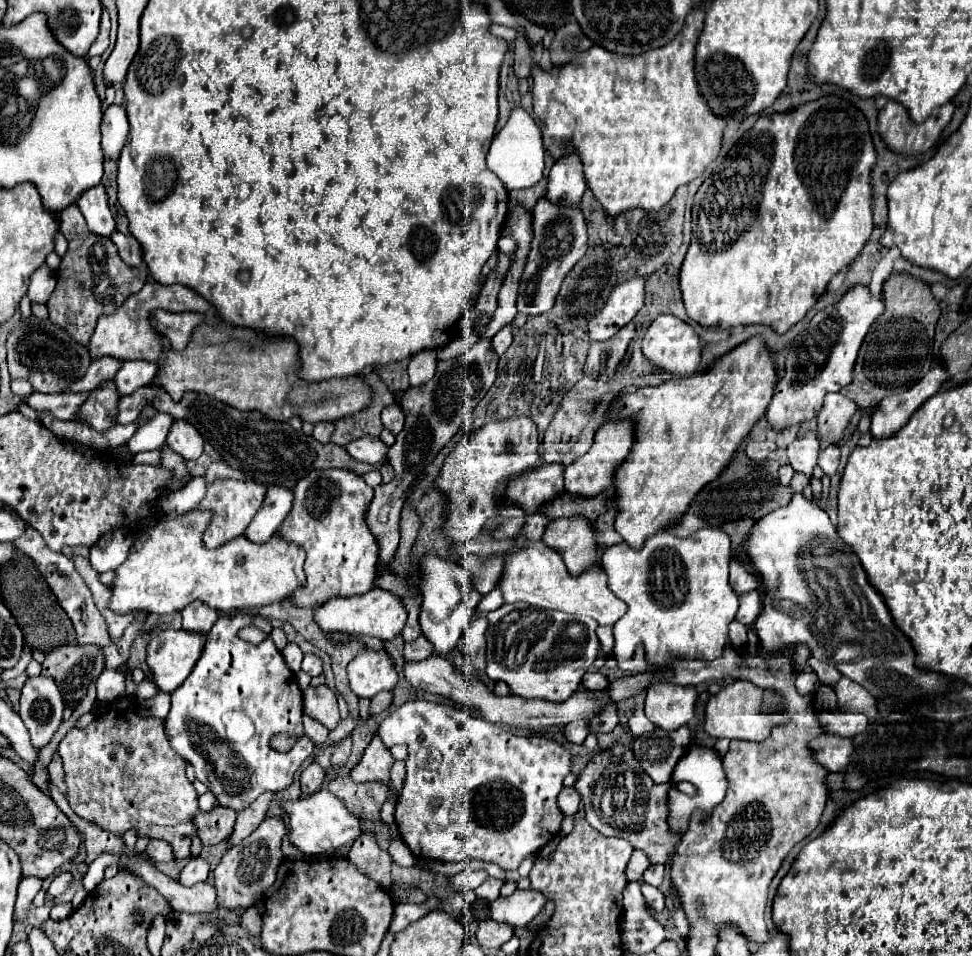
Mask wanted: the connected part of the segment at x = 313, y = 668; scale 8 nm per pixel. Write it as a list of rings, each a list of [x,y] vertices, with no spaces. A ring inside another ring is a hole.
[[[305,654],[303,658],[303,670],[309,674],[309,676],[319,676],[323,672],[321,668],[321,658],[315,656],[315,654]]]

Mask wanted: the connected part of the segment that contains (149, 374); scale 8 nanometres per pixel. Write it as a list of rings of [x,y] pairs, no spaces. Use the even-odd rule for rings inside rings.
[[[123,362],[113,382],[119,394],[133,394],[137,388],[147,386],[157,374],[157,364],[151,362]]]

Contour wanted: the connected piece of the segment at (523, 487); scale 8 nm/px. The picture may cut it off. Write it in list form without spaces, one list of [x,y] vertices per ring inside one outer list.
[[[545,464],[521,474],[519,478],[513,478],[505,488],[507,502],[523,506],[527,512],[551,502],[563,492],[563,470],[565,466],[561,464]]]

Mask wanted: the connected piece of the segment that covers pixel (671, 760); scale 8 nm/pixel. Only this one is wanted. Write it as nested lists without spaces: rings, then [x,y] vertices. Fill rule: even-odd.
[[[687,726],[675,732],[655,728],[653,732],[647,732],[633,742],[633,752],[637,762],[653,778],[653,782],[663,784],[671,778],[679,758],[687,754],[689,744],[691,736]]]

